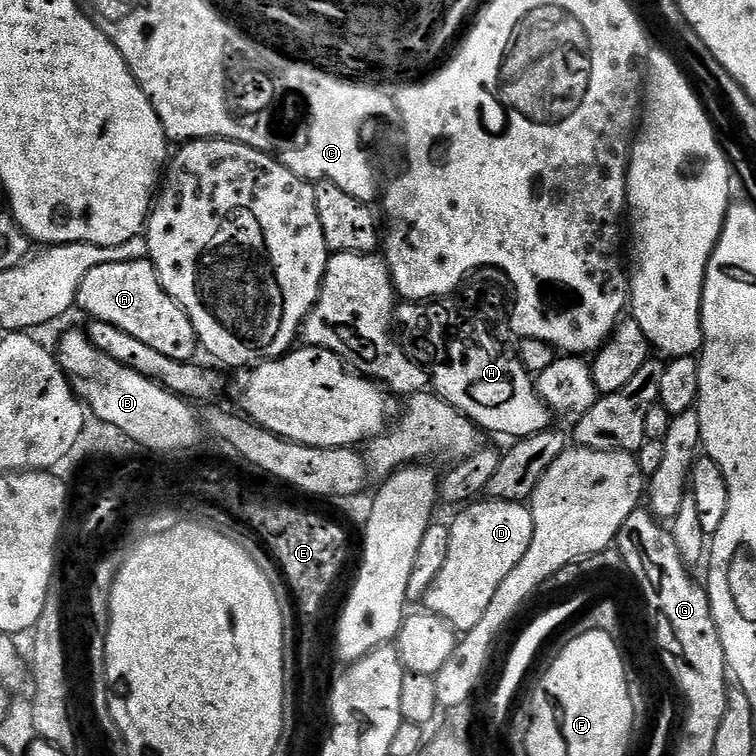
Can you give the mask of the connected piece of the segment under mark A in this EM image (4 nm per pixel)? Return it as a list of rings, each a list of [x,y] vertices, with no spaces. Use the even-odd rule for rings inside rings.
[[[151,260],[134,262],[114,262],[106,266],[94,266],[86,274],[82,286],[78,286],[76,308],[92,316],[93,321],[113,324],[118,330],[126,330],[138,342],[146,342],[153,350],[158,350],[175,360],[191,361],[198,352],[196,331],[184,308],[160,284],[156,267]]]

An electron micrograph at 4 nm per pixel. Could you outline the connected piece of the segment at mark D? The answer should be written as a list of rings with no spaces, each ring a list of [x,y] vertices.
[[[480,498],[467,506],[461,507],[456,521],[450,524],[450,550],[446,553],[446,562],[438,578],[434,578],[434,586],[424,595],[422,604],[427,611],[446,620],[457,633],[463,634],[474,630],[478,622],[482,622],[482,614],[486,614],[486,606],[498,594],[498,586],[506,582],[510,570],[522,562],[526,550],[530,550],[530,538],[534,538],[534,518],[532,509],[527,503],[515,500],[494,500]]]

